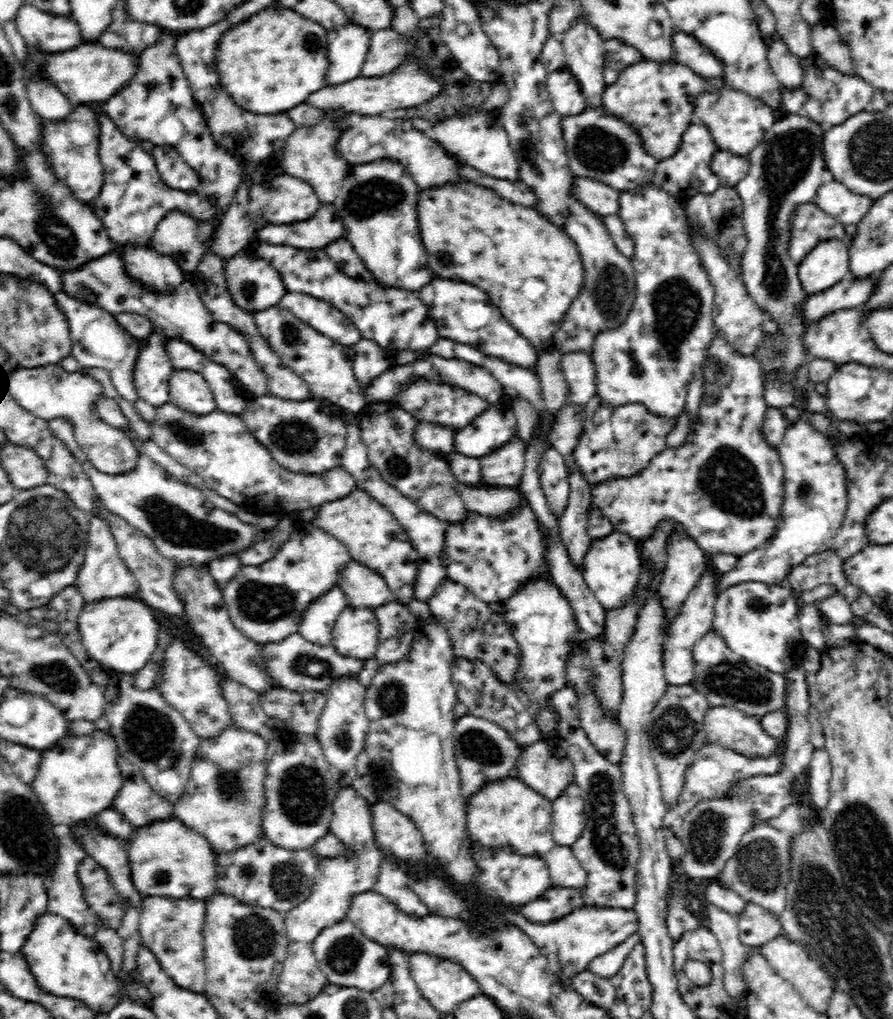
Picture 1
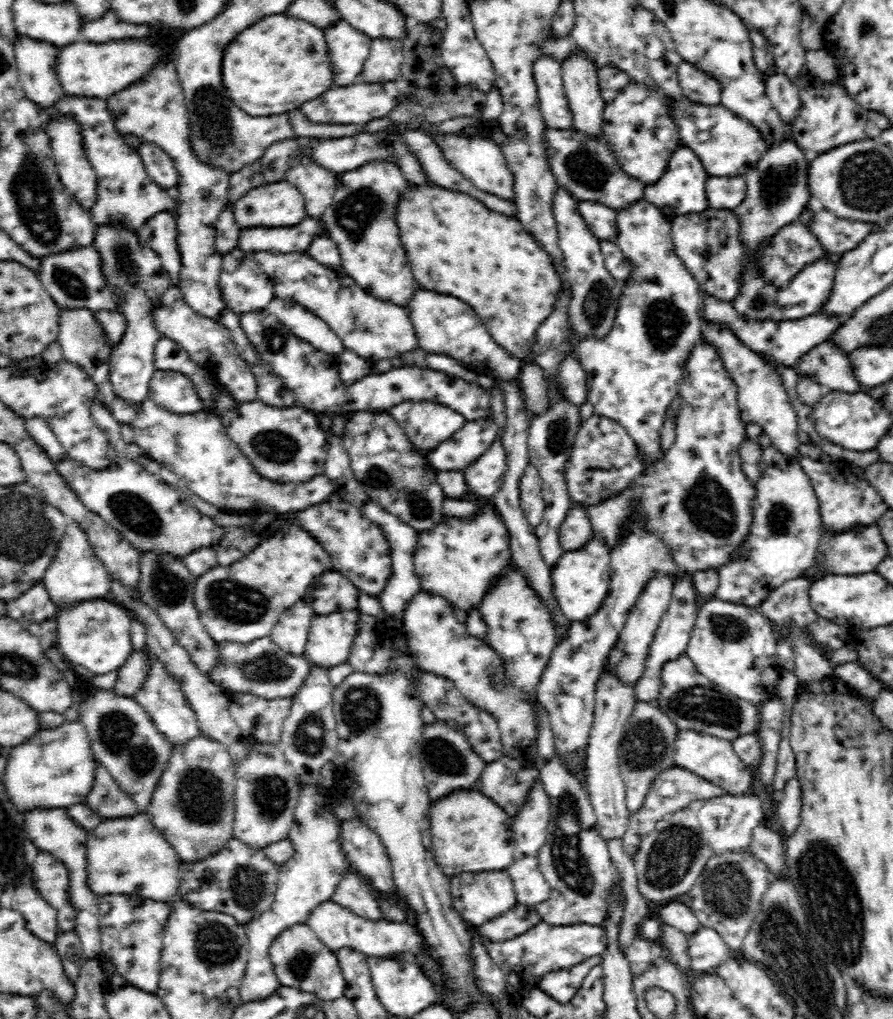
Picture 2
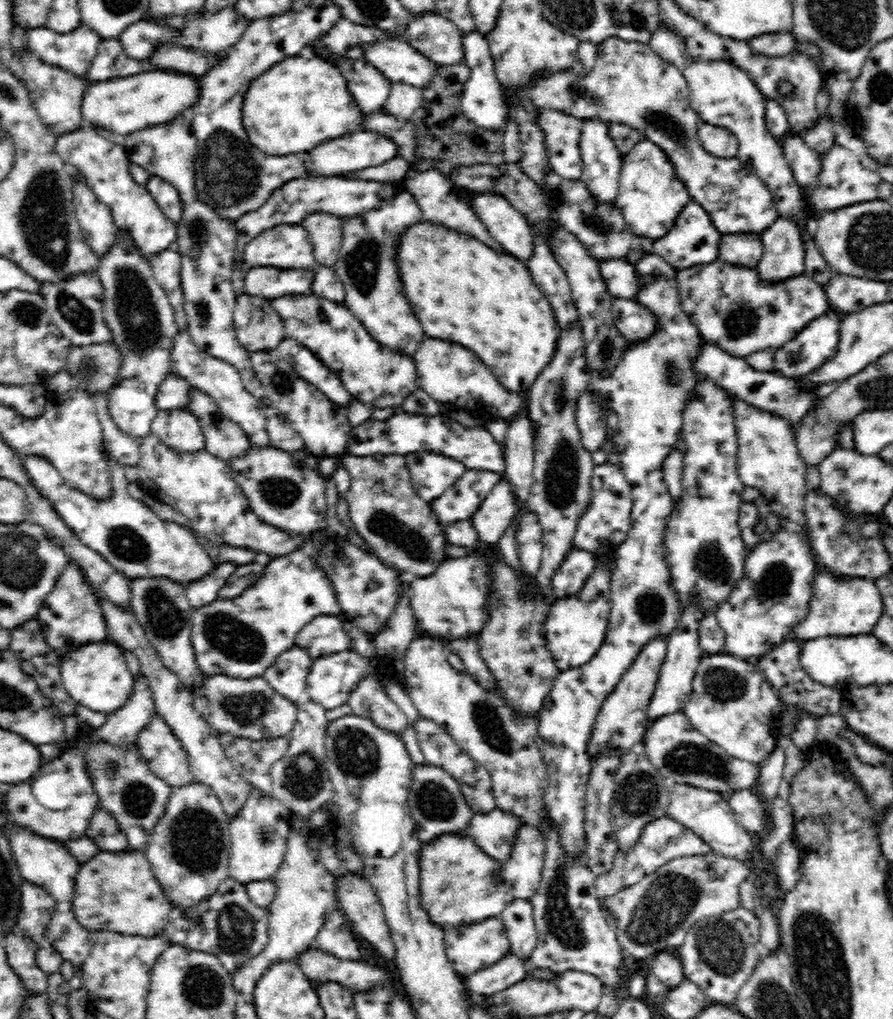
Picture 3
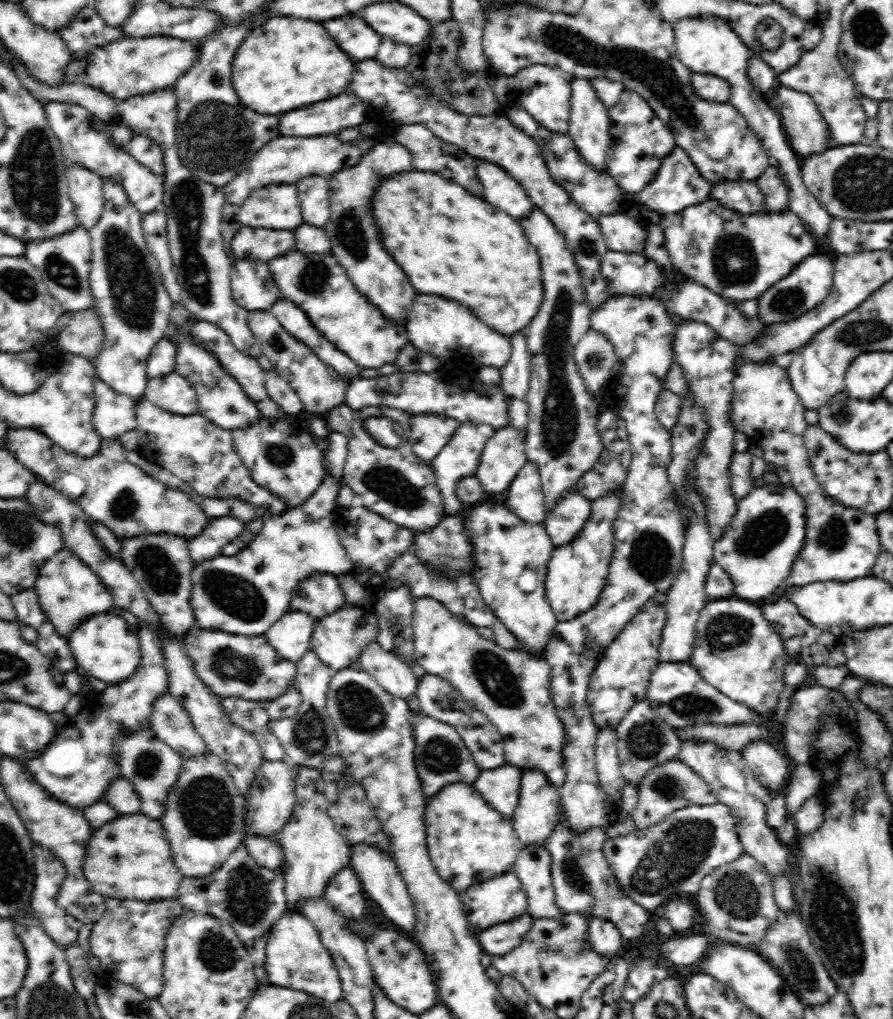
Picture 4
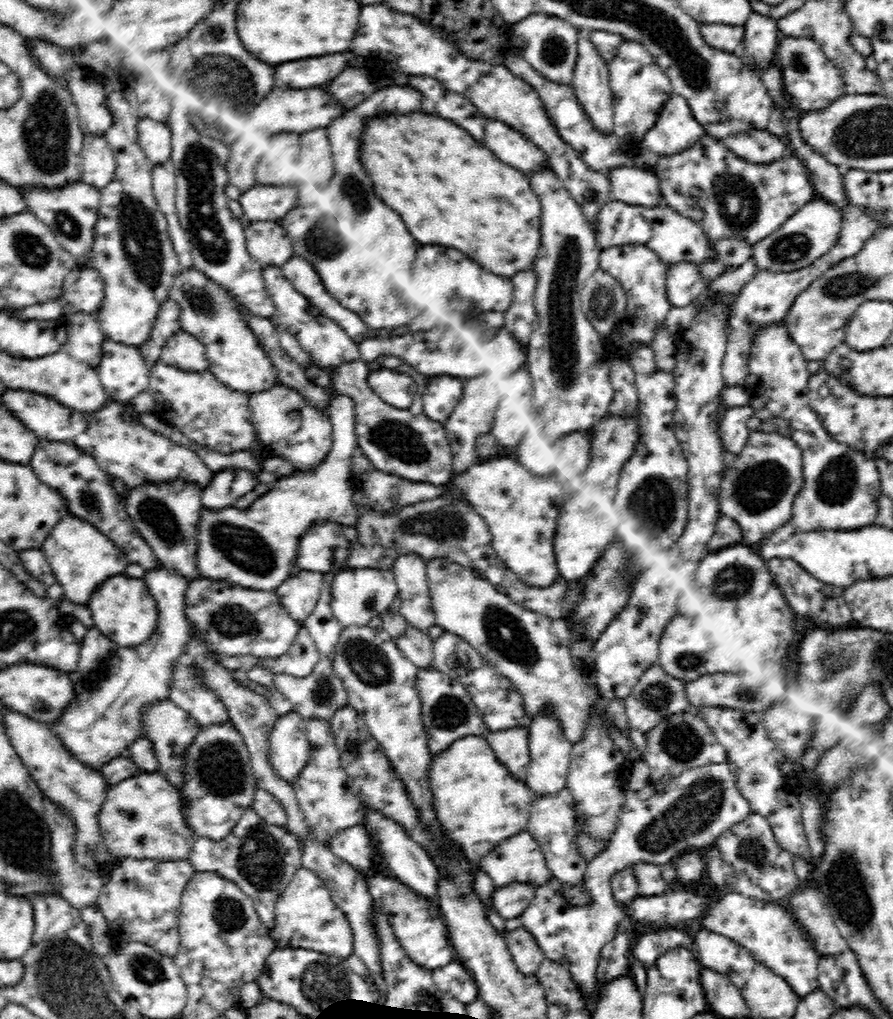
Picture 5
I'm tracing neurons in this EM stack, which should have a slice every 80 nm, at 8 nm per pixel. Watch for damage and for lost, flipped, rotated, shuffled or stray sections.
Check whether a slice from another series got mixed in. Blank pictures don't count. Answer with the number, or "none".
none

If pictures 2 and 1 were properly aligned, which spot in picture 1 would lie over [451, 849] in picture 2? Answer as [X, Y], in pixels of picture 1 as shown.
[489, 837]

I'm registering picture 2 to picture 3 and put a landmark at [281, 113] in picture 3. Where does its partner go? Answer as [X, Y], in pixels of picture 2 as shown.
[266, 73]

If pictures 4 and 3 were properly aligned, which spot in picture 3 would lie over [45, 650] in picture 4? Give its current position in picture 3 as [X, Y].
[41, 683]

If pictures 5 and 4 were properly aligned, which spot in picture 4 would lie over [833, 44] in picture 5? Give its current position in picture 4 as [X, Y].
[831, 96]

